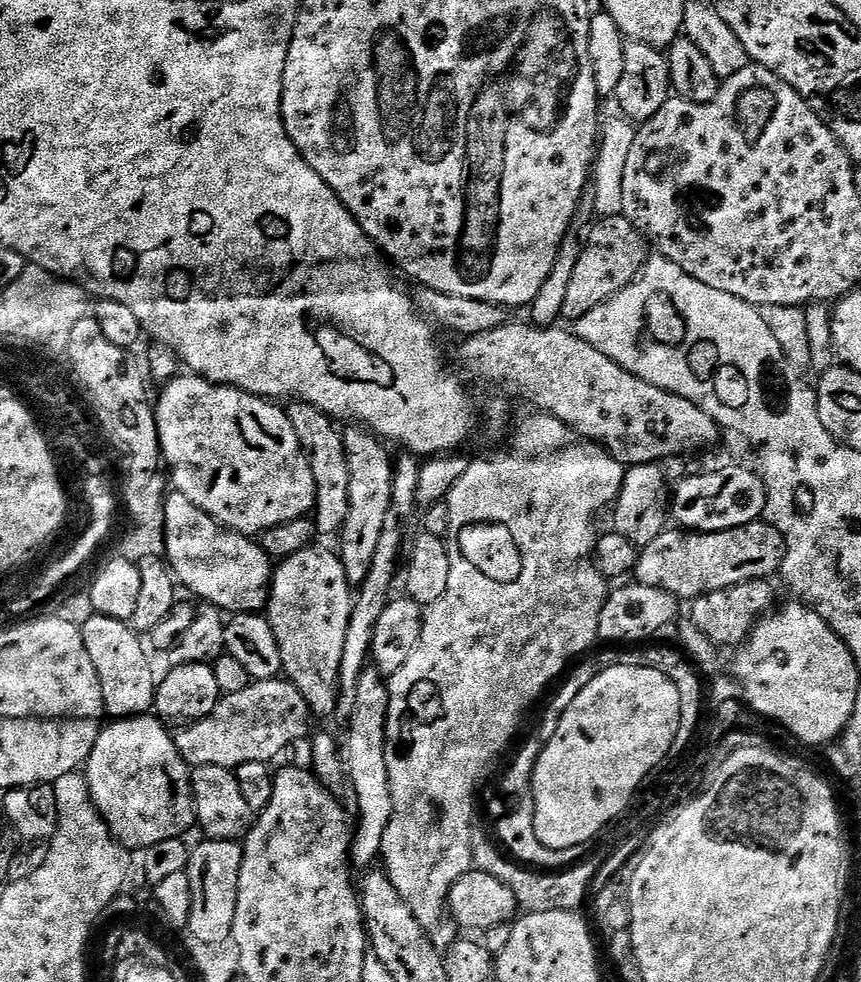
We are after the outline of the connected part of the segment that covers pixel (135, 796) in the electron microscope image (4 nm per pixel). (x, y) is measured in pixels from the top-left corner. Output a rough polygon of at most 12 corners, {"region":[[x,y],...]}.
{"region":[[152,714],[101,727],[86,775],[113,840],[196,824],[190,765]]}

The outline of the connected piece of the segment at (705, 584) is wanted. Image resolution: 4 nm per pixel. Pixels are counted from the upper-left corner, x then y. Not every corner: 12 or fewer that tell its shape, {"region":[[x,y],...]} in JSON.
{"region":[[768,521],[668,528],[639,551],[635,581],[693,600],[783,567]]}

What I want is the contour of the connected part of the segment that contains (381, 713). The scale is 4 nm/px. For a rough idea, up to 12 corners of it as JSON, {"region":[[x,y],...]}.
{"region":[[375,666],[358,678],[346,744],[356,795],[350,860],[380,856],[392,817],[386,766],[388,680]]}

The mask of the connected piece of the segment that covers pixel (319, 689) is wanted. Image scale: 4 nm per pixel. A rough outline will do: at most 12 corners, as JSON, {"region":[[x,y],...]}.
{"region":[[333,549],[275,565],[266,609],[283,675],[337,711],[354,586]]}

